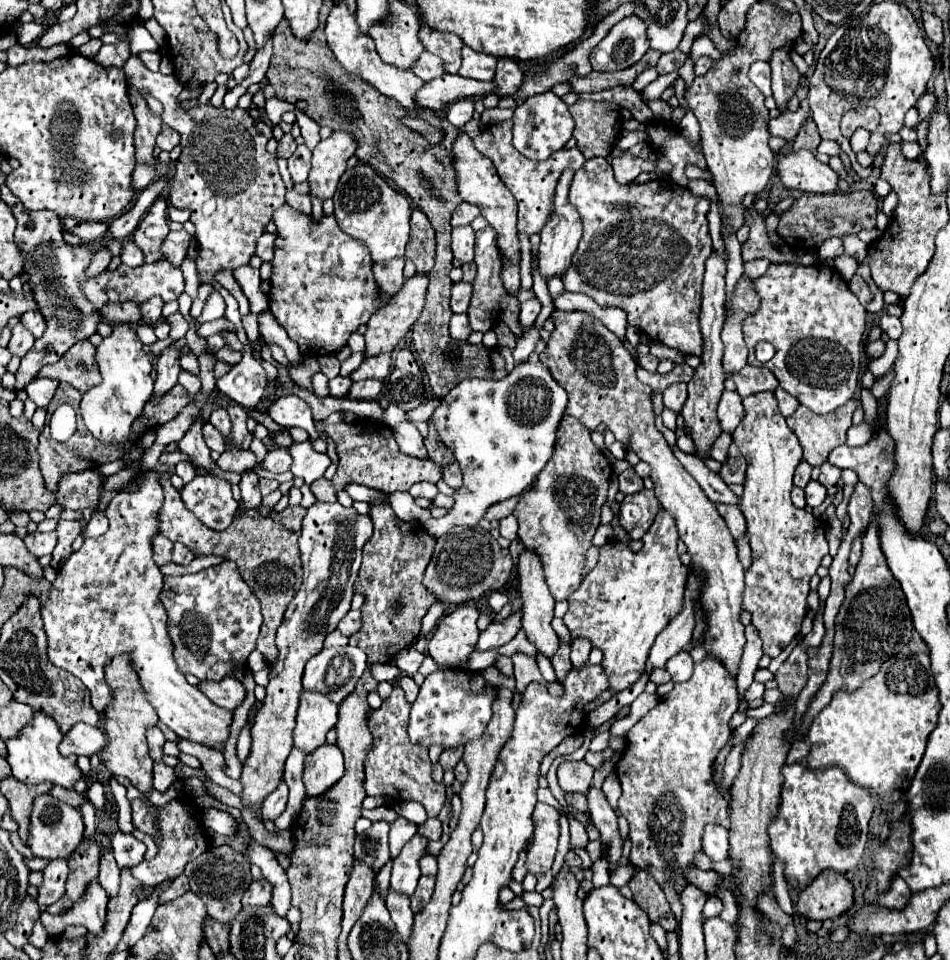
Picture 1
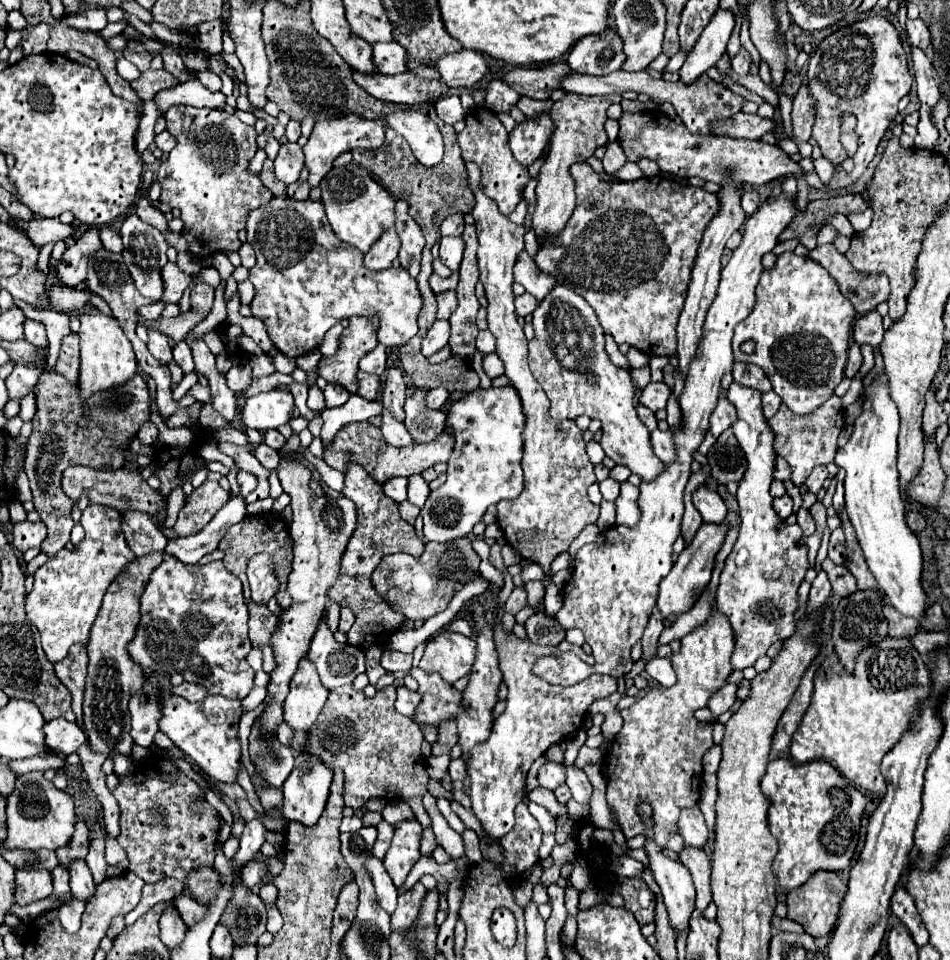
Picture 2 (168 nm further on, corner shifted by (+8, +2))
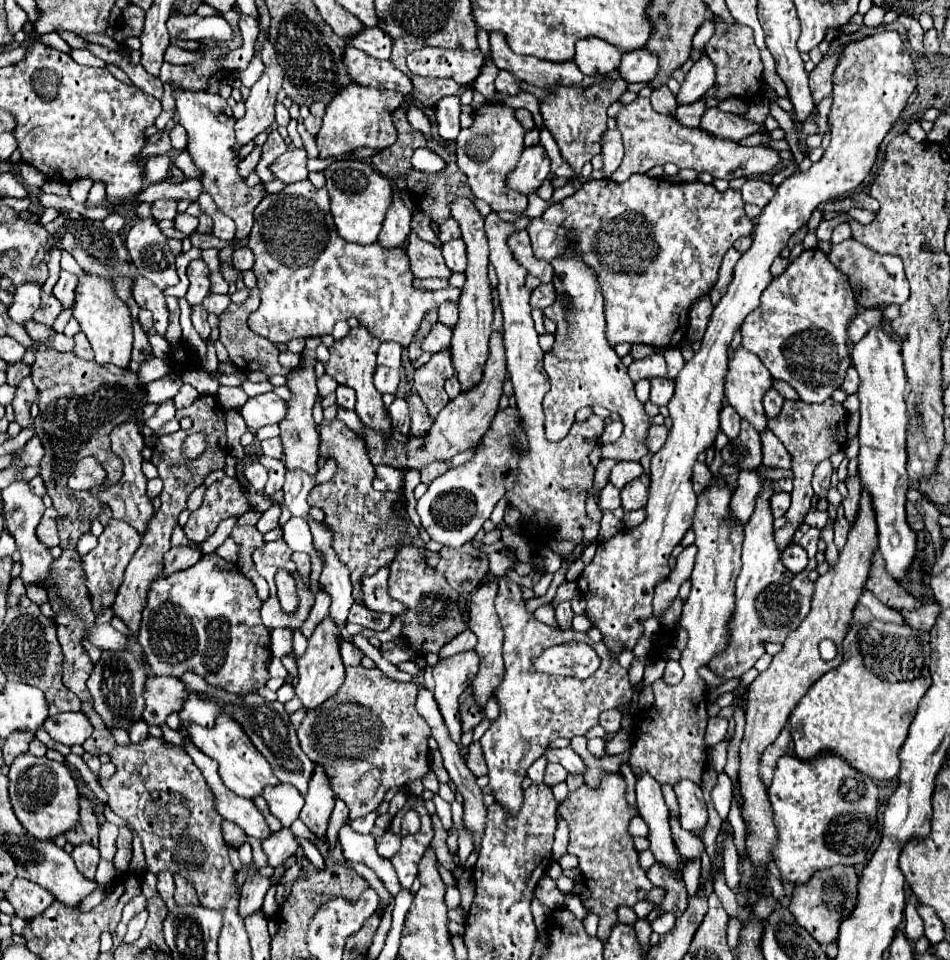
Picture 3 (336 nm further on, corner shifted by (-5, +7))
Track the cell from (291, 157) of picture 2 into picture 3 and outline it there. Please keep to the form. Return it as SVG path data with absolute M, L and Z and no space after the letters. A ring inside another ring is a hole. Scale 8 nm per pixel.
M293 149L283 153L275 159L275 163L269 167L275 179L283 183L295 183L307 179L307 151L305 149Z

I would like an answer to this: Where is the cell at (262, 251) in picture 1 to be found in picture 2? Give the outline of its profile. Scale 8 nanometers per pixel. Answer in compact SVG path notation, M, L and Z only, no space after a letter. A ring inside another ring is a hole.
M246 242L242 248L240 248L240 258L242 258L242 266L246 266L248 270L250 268L254 268L254 264L256 264L256 254L254 254L254 248Z

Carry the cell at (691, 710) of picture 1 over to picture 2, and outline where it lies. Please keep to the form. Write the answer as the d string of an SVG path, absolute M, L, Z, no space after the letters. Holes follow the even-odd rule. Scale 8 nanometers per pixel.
M714 606L712 618L682 638L680 654L672 654L678 682L670 688L656 688L644 694L630 708L620 714L624 718L622 730L616 734L608 750L604 772L608 778L606 798L618 816L624 836L630 840L644 834L646 824L638 806L642 802L652 806L652 830L658 846L666 848L668 840L678 830L678 816L682 808L692 808L700 798L702 756L714 744L712 724L702 724L694 712L708 706L710 698L728 684L732 674L730 656L734 650L734 632L730 622Z

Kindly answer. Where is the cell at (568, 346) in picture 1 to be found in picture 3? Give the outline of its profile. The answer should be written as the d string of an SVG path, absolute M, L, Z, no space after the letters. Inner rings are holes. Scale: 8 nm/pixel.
M571 247L555 257L551 265L555 271L553 285L557 291L557 299L551 307L543 309L543 313L557 323L557 333L553 349L545 353L543 359L545 371L551 379L551 389L543 399L547 439L561 441L575 423L575 413L581 407L601 405L609 411L619 413L625 425L621 441L609 443L601 451L601 457L615 461L639 461L643 455L649 453L647 447L643 447L643 439L647 435L651 419L643 411L643 403L635 397L635 385L627 375L627 367L621 363L615 349L605 339L603 295L597 275Z

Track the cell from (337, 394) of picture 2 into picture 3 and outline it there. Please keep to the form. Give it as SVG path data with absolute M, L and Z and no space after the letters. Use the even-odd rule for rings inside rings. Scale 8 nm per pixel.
M339 385L337 387L337 405L341 409L355 409L355 393L349 389L349 387L343 387Z

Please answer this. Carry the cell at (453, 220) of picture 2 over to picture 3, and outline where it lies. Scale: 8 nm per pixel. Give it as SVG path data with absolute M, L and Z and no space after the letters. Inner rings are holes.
M447 219L445 223L441 223L437 237L441 243L447 243L451 239L459 239L459 225L455 223L455 219Z

